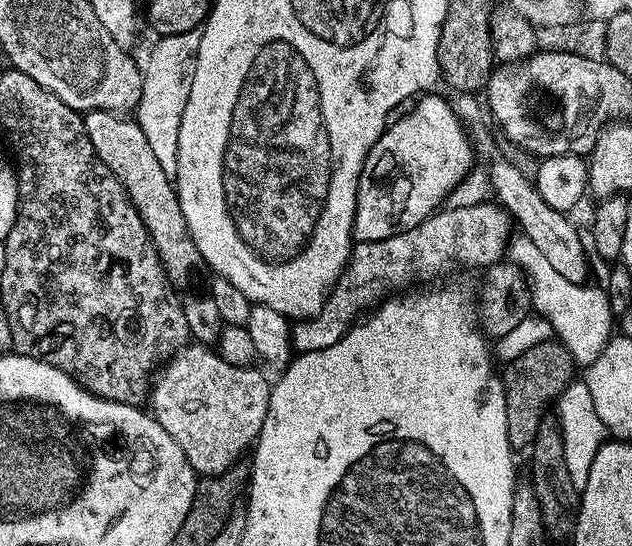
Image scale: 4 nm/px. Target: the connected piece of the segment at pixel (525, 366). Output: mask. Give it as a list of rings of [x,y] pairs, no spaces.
[[[555,338],[542,341],[517,359],[507,360],[502,371],[504,392],[506,393],[506,433],[510,437],[513,449],[531,448],[536,442],[540,424],[549,414],[550,408],[559,399],[562,392],[573,382],[574,362],[570,352]]]

